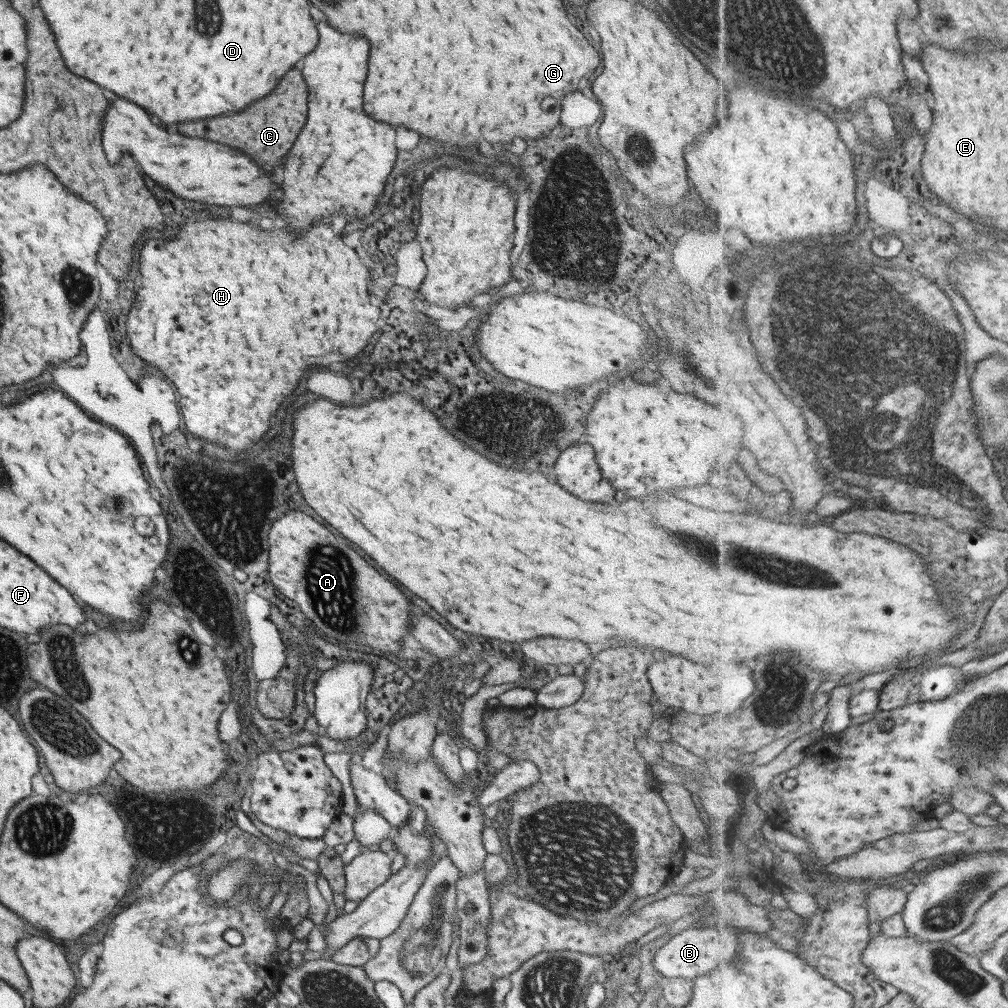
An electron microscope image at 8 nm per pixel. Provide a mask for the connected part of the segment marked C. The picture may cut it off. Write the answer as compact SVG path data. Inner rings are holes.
M291 68L281 78L277 88L273 92L269 92L269 96L265 96L265 100L253 102L249 108L245 108L245 112L213 118L207 122L177 124L177 132L181 132L183 136L189 136L189 138L203 138L203 140L219 142L219 144L225 142L230 147L233 146L253 158L263 173L272 174L273 168L283 161L305 124L307 114L305 88L301 74L295 68Z

